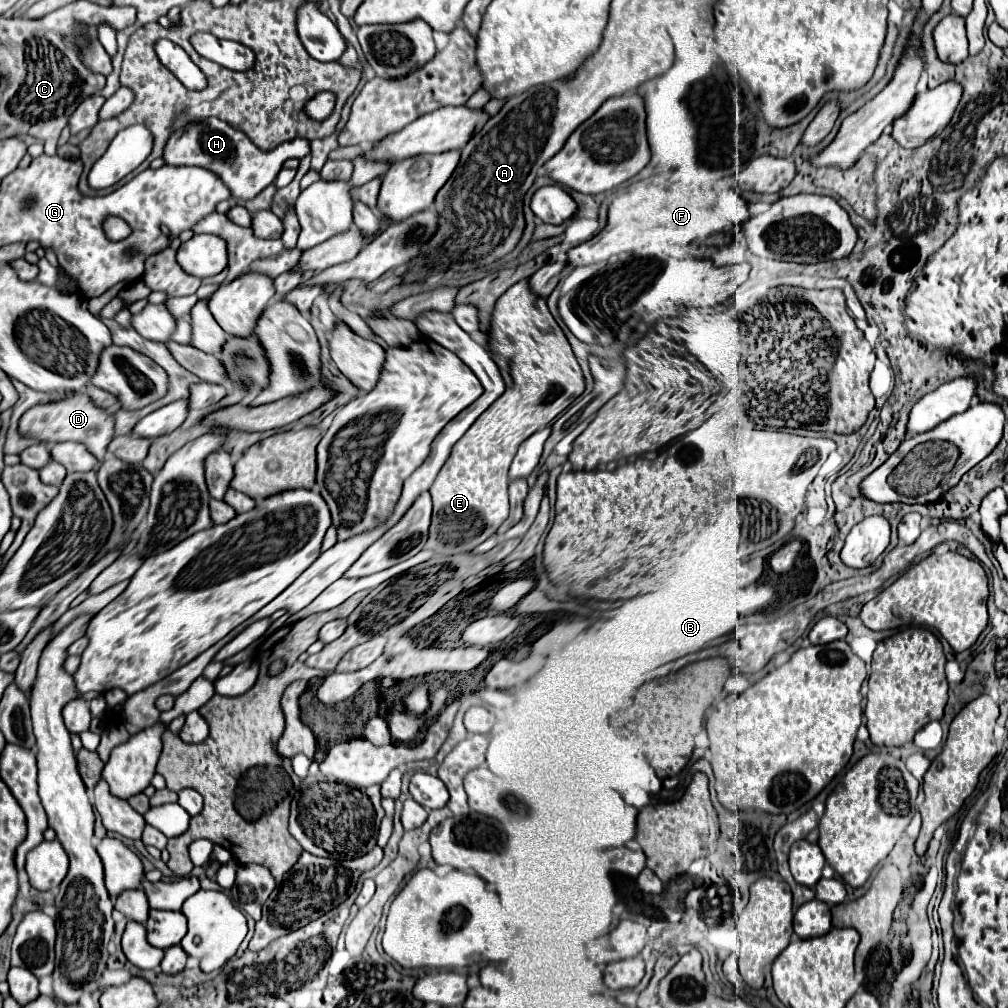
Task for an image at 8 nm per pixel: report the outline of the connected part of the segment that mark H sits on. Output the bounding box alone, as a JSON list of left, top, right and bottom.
[162,118,310,200]

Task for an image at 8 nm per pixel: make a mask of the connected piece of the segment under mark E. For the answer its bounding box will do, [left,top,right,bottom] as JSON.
[426,278,584,554]

